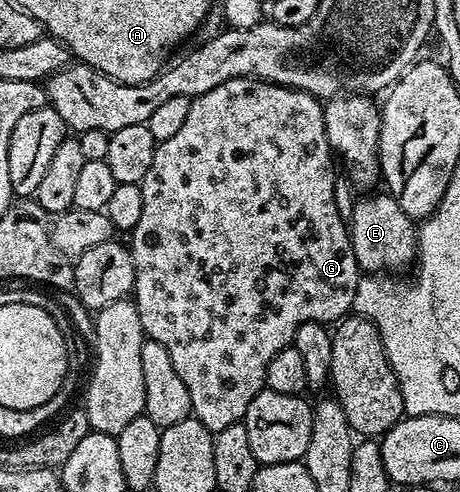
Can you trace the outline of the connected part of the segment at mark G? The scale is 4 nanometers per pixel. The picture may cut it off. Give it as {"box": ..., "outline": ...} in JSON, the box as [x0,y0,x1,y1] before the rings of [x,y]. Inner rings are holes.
{"box":[130,78,362,434],"outline":[[[236,78],[206,91],[201,97],[192,98],[186,123],[182,123],[182,127],[171,139],[157,144],[150,171],[146,171],[144,180],[139,184],[142,191],[142,219],[138,219],[138,223],[130,230],[130,252],[136,268],[134,304],[144,328],[145,338],[162,343],[162,347],[166,347],[170,363],[174,363],[174,371],[178,371],[182,383],[186,383],[186,391],[190,391],[192,413],[213,434],[243,422],[246,407],[250,407],[254,395],[258,395],[261,389],[265,388],[266,367],[270,367],[270,359],[274,359],[278,351],[293,344],[293,337],[300,325],[306,324],[307,321],[336,323],[351,310],[362,270],[356,263],[351,247],[349,226],[343,216],[340,218],[340,209],[336,206],[336,173],[332,170],[332,157],[334,158],[334,150],[328,146],[324,126],[324,105],[311,93],[266,81]],[[196,257],[240,257],[240,275],[230,277],[226,269],[220,271],[220,267],[216,267],[218,273],[212,281],[212,289],[206,289],[202,287],[202,283],[198,283],[206,279],[202,273],[198,273],[200,267],[196,263],[200,261]]]}

